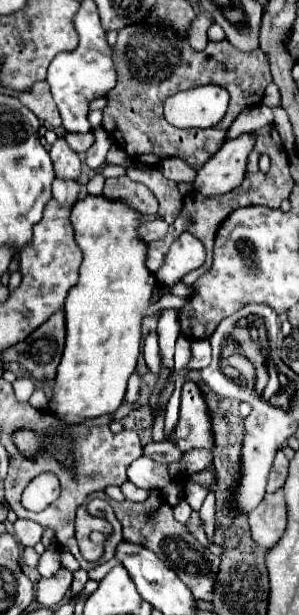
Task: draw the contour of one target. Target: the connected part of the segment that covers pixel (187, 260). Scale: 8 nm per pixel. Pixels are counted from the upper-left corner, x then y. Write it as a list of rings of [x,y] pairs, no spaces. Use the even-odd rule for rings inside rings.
[[[173,243],[165,257],[165,265],[157,271],[155,277],[165,289],[169,289],[171,285],[179,283],[185,273],[203,265],[203,261],[205,261],[203,245],[175,245]]]

